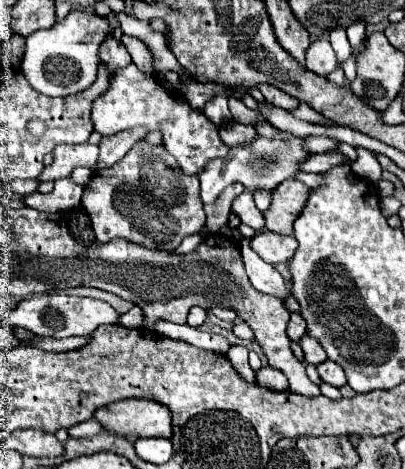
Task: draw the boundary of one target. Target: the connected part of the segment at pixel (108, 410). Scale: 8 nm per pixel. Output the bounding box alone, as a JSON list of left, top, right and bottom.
[93,398,171,438]

